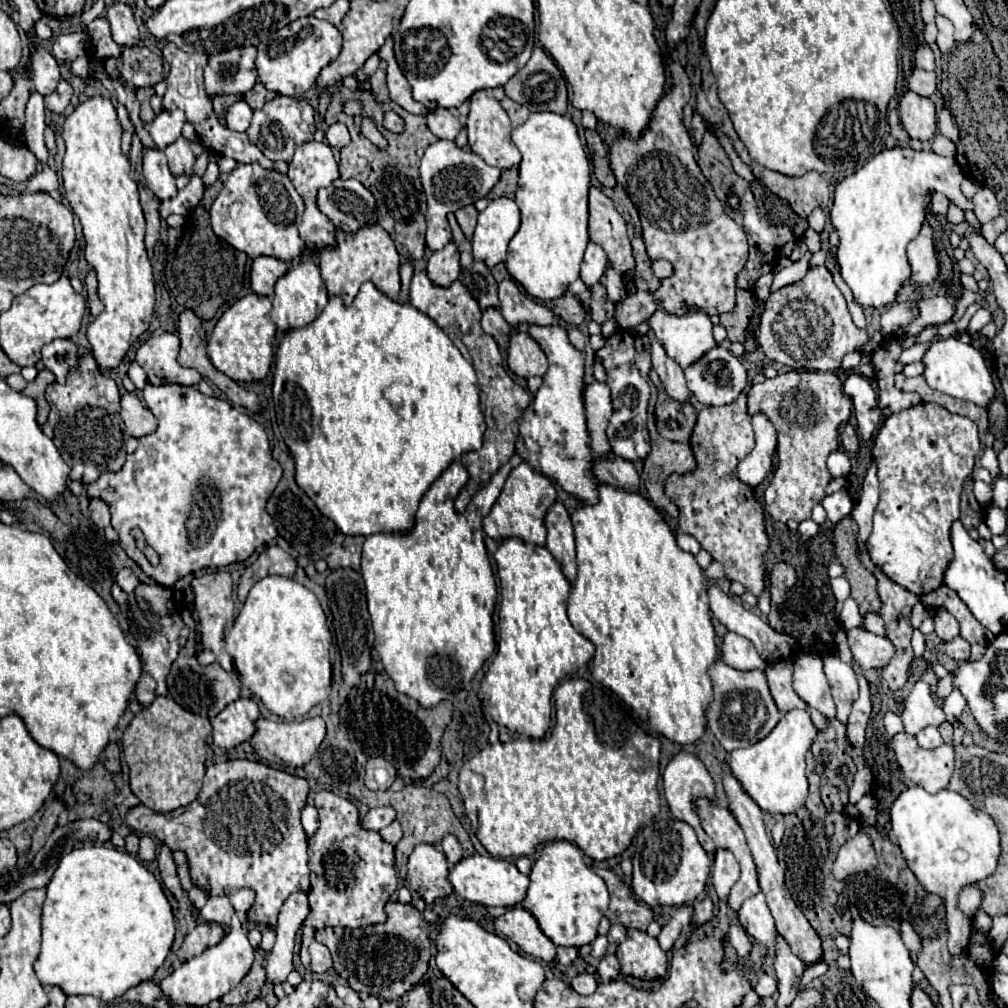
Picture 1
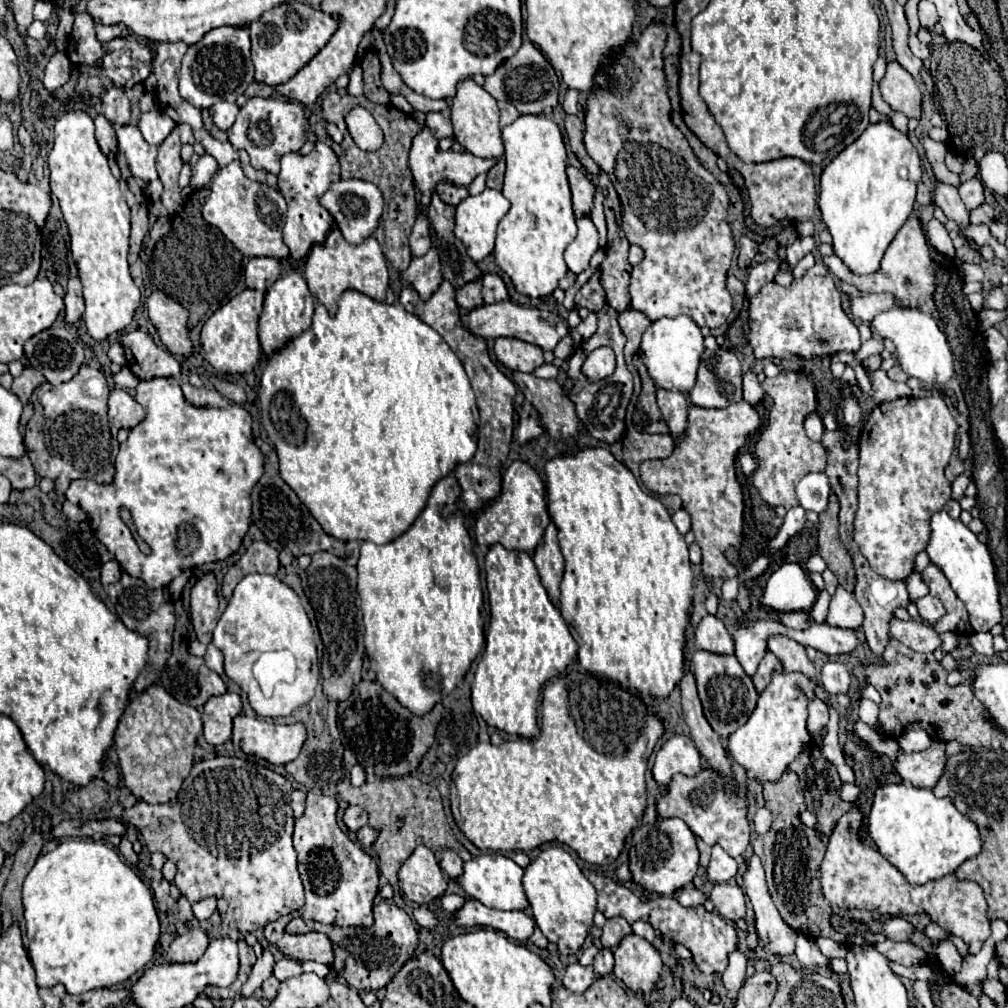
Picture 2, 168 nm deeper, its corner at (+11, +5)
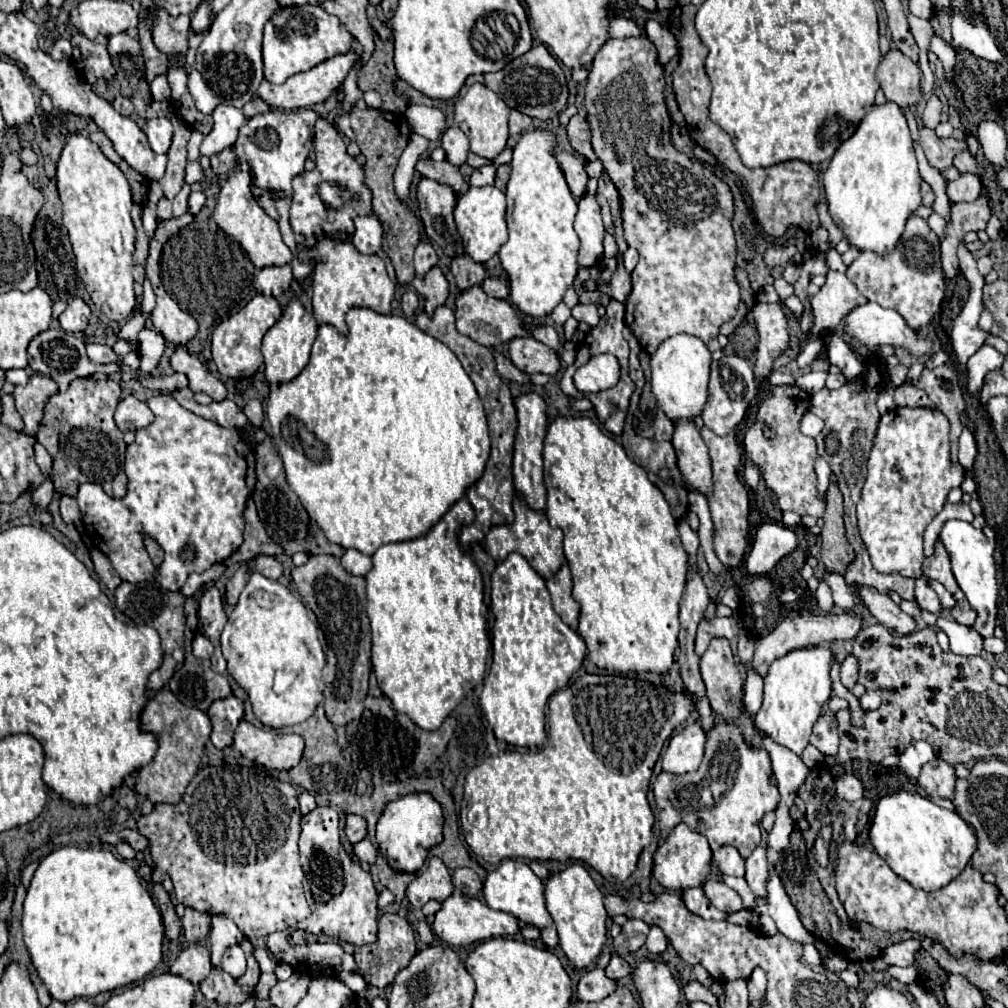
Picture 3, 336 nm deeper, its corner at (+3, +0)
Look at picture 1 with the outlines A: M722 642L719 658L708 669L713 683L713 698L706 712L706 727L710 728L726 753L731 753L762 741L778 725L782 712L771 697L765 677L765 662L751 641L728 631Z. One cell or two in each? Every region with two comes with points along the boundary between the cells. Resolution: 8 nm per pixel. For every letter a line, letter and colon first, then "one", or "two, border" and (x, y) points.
A: two, border (719, 658), (736, 669), (758, 668), (764, 671)

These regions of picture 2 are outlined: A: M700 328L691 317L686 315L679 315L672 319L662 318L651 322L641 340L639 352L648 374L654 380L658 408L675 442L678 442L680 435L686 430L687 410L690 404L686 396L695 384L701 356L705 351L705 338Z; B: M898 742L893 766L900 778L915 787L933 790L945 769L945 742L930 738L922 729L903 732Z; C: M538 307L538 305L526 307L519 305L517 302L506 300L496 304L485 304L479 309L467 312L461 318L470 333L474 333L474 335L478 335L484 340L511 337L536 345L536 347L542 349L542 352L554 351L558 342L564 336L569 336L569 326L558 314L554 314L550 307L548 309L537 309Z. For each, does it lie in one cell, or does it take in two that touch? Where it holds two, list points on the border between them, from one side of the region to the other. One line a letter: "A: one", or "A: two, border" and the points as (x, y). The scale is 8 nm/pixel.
A: two, border (655, 388), (661, 386), (663, 388), (680, 390), (686, 395)
B: two, border (934, 739), (922, 750), (906, 751), (899, 748)
C: one

